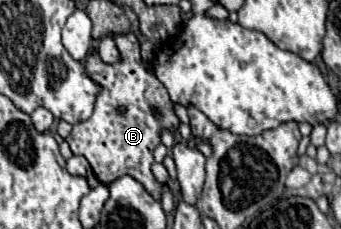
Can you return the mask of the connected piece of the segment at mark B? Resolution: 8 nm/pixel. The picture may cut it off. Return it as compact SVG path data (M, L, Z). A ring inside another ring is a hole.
M126 33L126 39L122 35L114 35L114 43L118 43L120 61L118 63L104 63L100 59L98 51L92 51L90 57L86 57L86 73L94 77L102 85L102 93L98 95L96 109L88 121L82 121L74 125L72 133L68 135L68 145L74 155L84 155L88 163L94 169L94 175L100 179L100 183L108 185L122 175L134 177L156 201L162 199L162 183L156 181L152 175L152 163L154 163L154 147L160 145L160 131L176 131L180 127L180 121L174 113L174 103L170 101L164 85L156 79L152 69L148 69L140 57L140 43L134 33ZM126 105L126 113L120 115L118 107ZM152 107L160 107L162 117L154 117Z

